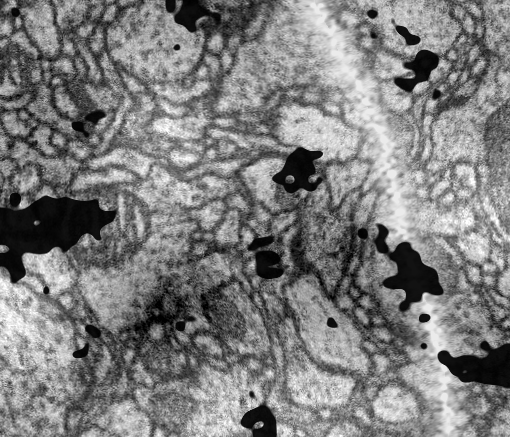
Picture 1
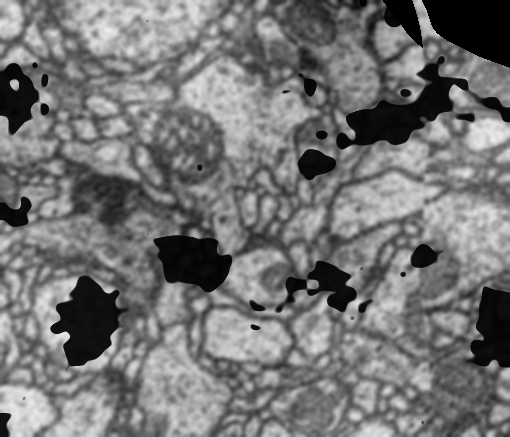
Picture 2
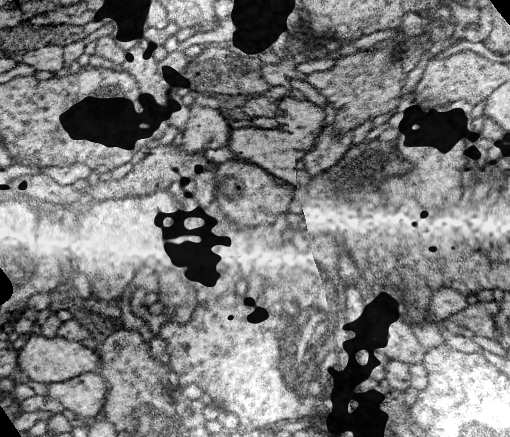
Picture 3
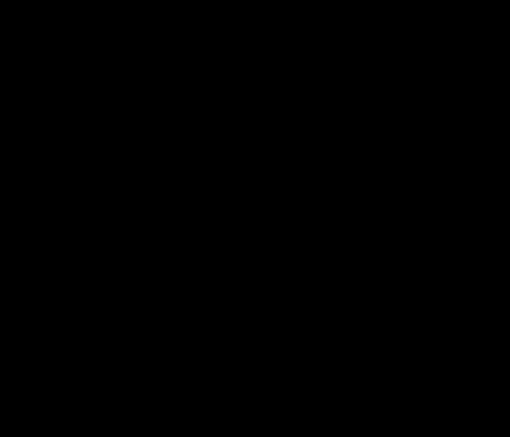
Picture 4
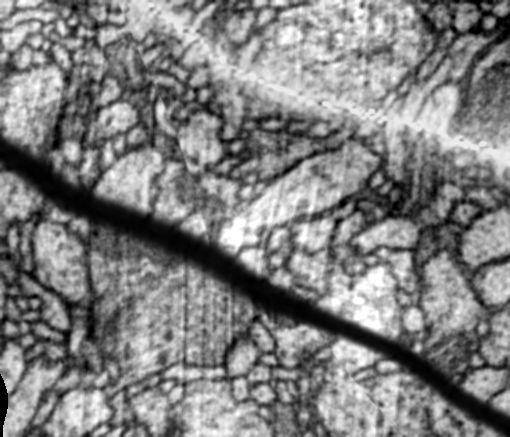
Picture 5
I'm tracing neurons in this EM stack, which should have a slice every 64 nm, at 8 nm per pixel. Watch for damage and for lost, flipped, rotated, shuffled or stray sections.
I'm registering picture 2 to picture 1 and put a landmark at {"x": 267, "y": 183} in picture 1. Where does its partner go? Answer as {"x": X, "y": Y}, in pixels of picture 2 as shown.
{"x": 255, "y": 270}

